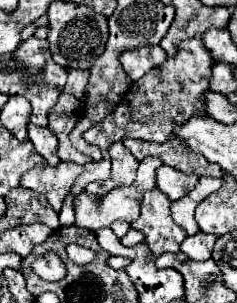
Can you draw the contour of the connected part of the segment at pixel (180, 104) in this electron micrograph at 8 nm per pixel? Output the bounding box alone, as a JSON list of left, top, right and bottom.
[71,38,211,198]

